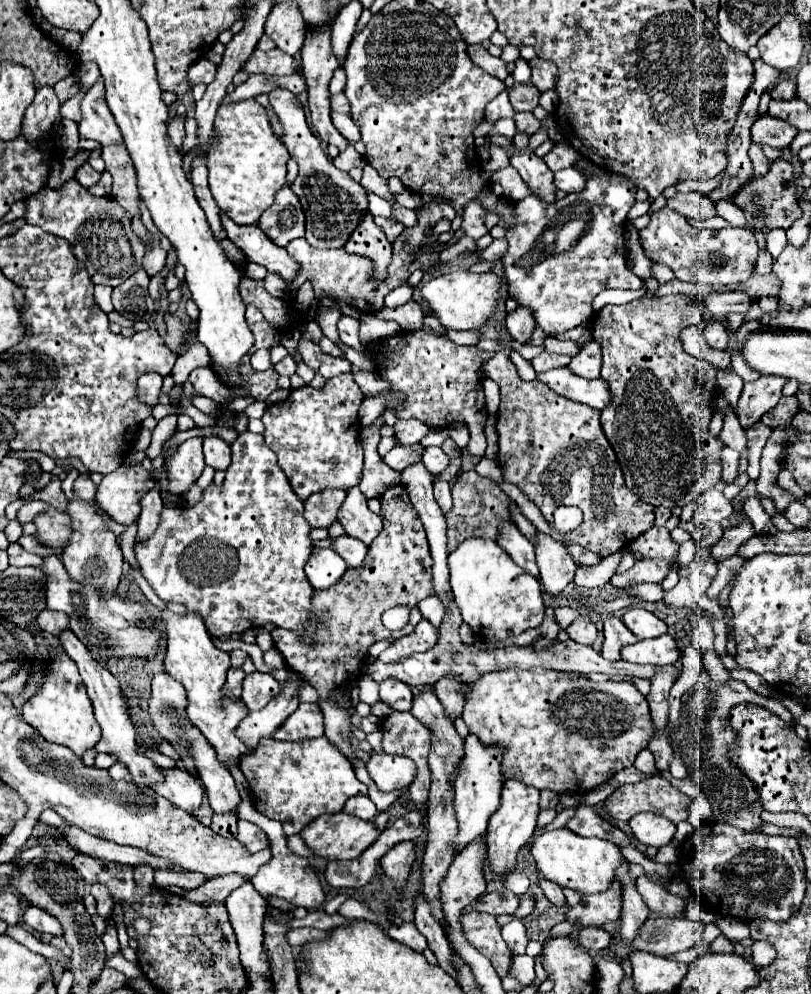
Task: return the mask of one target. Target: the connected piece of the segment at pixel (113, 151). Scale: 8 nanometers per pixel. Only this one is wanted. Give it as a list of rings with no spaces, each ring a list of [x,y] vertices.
[[[124,144],[120,146],[106,146],[102,148],[102,160],[106,162],[106,170],[112,174],[112,196],[124,210],[128,210],[132,216],[140,214],[140,194],[136,186],[136,172],[132,158]]]

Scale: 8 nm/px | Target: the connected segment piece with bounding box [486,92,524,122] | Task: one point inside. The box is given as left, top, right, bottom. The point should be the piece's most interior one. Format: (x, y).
(500, 107)

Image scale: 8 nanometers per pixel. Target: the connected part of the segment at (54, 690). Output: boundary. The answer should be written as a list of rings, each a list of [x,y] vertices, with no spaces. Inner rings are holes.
[[[60,654],[54,662],[50,662],[50,670],[44,678],[44,684],[40,686],[38,694],[24,704],[22,716],[48,742],[68,746],[78,756],[84,756],[84,752],[94,748],[96,742],[100,740],[100,726],[94,718],[92,702],[86,694],[86,686],[78,674],[76,664],[66,654]]]

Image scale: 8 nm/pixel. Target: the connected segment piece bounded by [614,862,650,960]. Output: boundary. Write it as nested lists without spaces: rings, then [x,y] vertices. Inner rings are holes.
[[[622,862],[622,866],[616,870],[616,880],[620,880],[624,884],[624,914],[620,918],[620,930],[616,934],[616,938],[620,938],[620,942],[614,946],[614,952],[620,960],[628,958],[632,952],[632,938],[636,936],[636,930],[646,922],[650,910],[644,904],[642,896],[638,894],[634,880],[628,874],[628,862]]]

